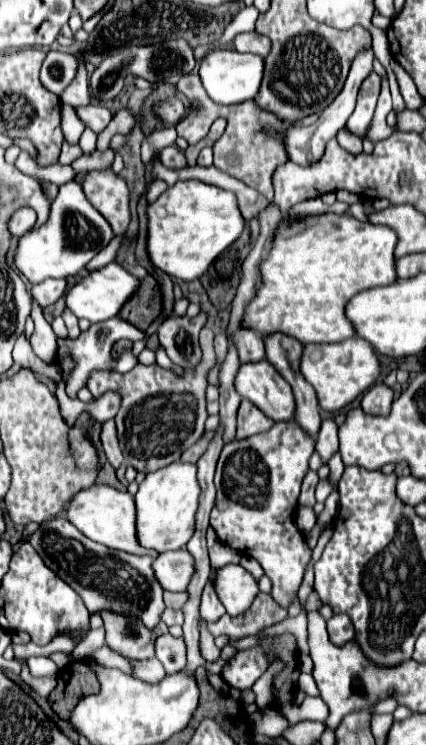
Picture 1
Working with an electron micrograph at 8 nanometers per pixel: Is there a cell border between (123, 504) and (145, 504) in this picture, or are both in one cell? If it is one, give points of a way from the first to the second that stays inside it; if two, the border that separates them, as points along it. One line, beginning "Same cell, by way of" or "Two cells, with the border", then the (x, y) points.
Two cells, with the border (134, 497), (134, 503), (136, 508), (136, 537), (138, 543), (140, 543), (141, 548), (151, 549), (153, 550), (153, 552), (159, 554)

